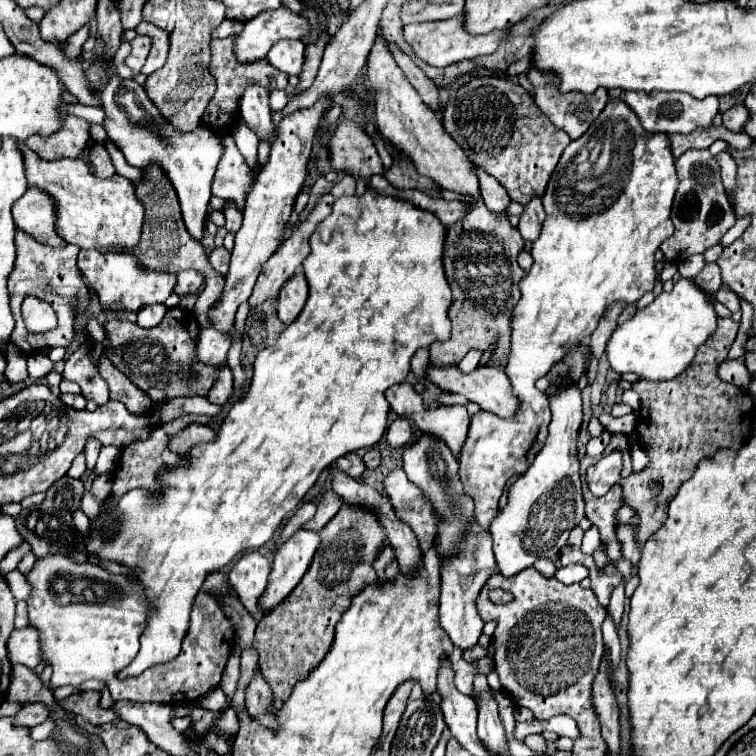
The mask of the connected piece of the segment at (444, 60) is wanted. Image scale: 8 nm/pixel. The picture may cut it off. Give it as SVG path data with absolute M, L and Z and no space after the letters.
M453 17L445 21L429 21L429 23L409 23L403 27L403 35L407 45L415 51L415 55L433 67L447 67L451 63L457 63L469 57L493 53L497 45L507 37L505 31L495 31L487 35L467 35L463 31L463 17Z

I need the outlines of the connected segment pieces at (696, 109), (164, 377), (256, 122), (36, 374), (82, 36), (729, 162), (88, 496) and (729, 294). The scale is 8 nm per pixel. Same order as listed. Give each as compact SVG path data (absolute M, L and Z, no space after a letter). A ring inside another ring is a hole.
M625 91L621 95L621 101L629 105L629 109L639 117L641 125L649 133L691 133L697 127L709 127L713 117L717 115L719 99L717 97L705 97L695 99L687 93L637 93L637 91Z
M181 307L169 309L161 325L151 329L113 317L103 323L103 329L107 333L107 343L103 347L107 349L109 361L121 373L125 373L131 379L131 383L135 383L141 391L145 391L155 403L165 403L177 397L193 397L193 395L205 397L217 379L219 365L205 365L197 357L199 323L193 311ZM179 371L195 373L195 377L193 379L179 377Z
M253 85L245 89L241 97L241 119L245 125L261 139L261 141L271 141L275 125L271 121L271 111L269 111L269 93L265 89Z
M40 354L27 357L27 370L32 378L41 378L50 373L54 363L47 357Z
M85 25L77 33L73 33L73 37L69 37L69 41L65 41L63 49L65 49L65 53L67 53L69 59L75 59L77 55L81 55L81 47L87 41L87 37L89 37L89 27Z
M721 151L719 155L715 155L715 159L719 161L719 167L721 167L721 177L723 177L723 185L727 187L727 193L729 193L729 189L735 185L737 165L735 165L733 157L729 157L729 153L727 153L727 151Z
M85 491L85 493L83 493L81 509L85 511L85 515L87 515L89 519L95 519L95 517L99 515L99 503L95 501L95 497L93 497L93 493L91 493L91 491Z
M721 287L717 293L715 293L715 299L719 301L719 303L723 303L731 313L735 313L735 311L739 311L741 307L741 299L731 291L731 289L725 289L725 287Z

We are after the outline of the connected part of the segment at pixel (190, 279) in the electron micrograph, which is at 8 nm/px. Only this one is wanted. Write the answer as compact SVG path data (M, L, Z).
M181 271L177 277L179 277L177 295L181 295L181 297L197 293L205 283L205 275L199 271Z

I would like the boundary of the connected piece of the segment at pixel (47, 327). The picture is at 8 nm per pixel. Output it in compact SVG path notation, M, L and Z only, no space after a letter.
M27 297L23 301L23 319L25 319L27 329L33 333L51 331L57 325L57 317L51 305L37 297Z

